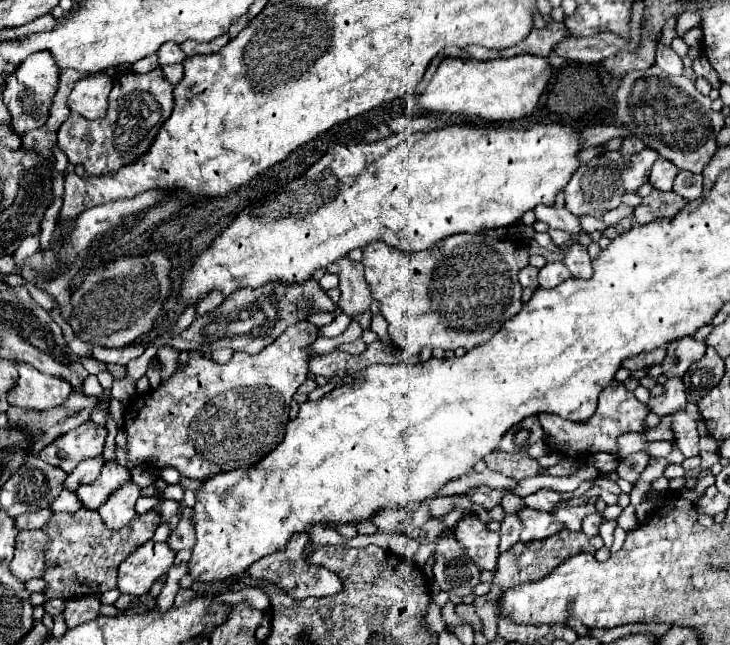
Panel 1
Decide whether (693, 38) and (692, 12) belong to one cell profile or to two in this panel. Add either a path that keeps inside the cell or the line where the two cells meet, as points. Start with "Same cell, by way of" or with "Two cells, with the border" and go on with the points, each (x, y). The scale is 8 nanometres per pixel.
Two cells, with the border (683, 38), (684, 35), (690, 29), (699, 26)

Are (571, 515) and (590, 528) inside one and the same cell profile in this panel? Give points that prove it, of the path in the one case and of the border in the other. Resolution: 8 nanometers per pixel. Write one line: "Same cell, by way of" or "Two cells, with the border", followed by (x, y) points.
Two cells, with the border (581, 531), (582, 520), (587, 515), (597, 512)

